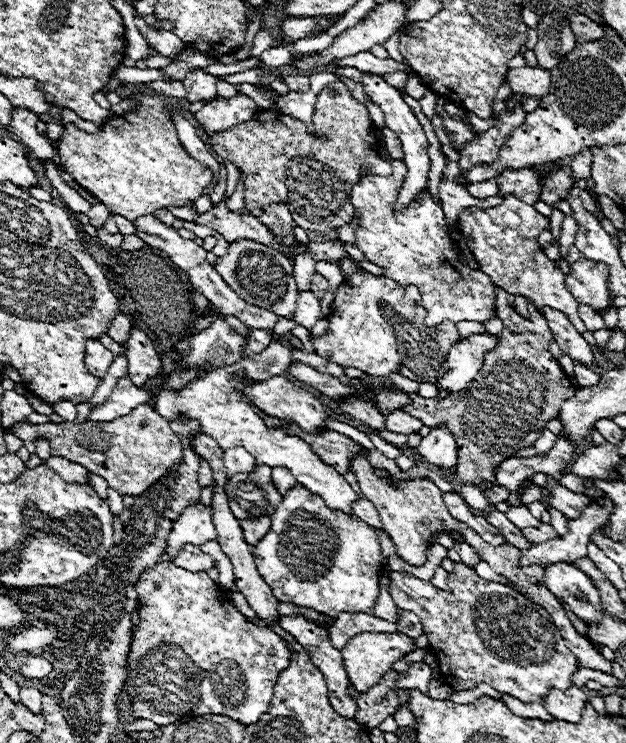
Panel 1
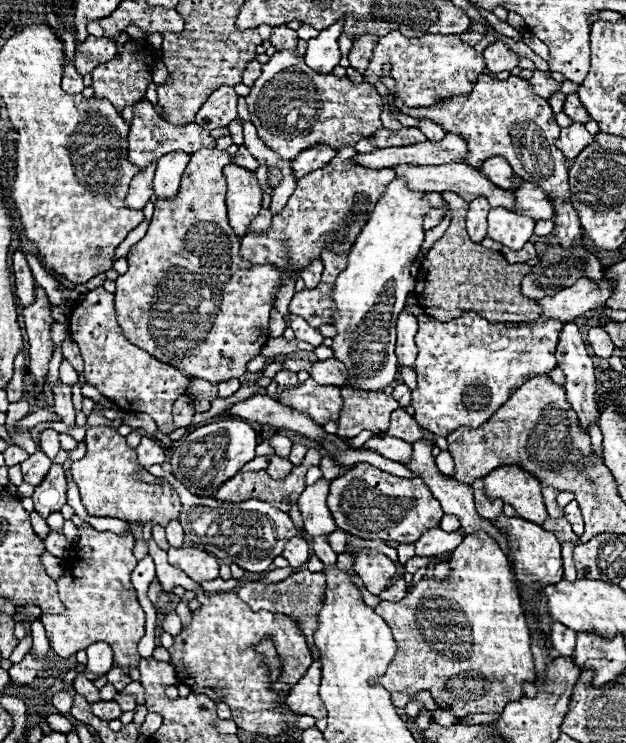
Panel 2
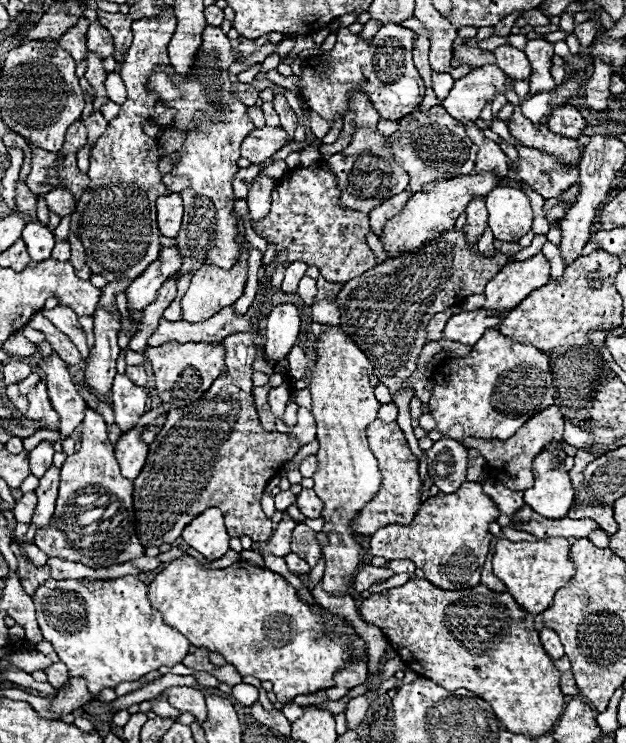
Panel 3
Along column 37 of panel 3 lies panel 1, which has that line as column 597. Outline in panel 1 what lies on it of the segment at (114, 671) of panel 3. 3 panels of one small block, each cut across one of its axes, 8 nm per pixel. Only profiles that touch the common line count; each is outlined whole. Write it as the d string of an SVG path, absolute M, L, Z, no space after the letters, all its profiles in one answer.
M548 564L544 580L554 596L558 596L562 604L568 604L586 624L600 618L600 592L574 564Z

